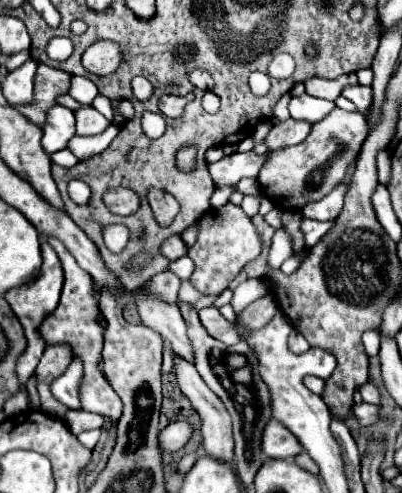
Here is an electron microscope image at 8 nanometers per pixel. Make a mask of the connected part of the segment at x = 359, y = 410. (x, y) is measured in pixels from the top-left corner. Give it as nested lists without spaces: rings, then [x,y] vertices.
[[[357,403],[353,405],[353,415],[357,417],[357,421],[367,427],[371,423],[377,423],[381,417],[379,417],[379,407],[377,405],[371,405],[371,403]]]

